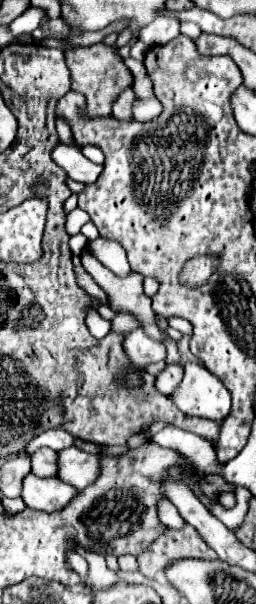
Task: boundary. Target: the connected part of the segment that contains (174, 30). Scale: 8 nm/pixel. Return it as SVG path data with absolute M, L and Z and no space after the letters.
M158 16L152 24L142 28L140 40L144 40L148 46L154 46L154 44L166 44L178 34L180 34L180 20Z

